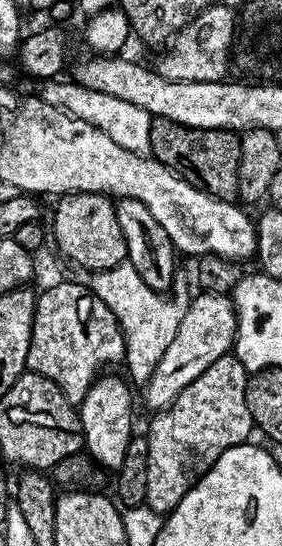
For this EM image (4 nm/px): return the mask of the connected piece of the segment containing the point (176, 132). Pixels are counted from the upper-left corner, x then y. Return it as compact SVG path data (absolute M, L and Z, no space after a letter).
M153 117L150 124L150 154L157 162L170 168L175 174L206 191L211 198L221 198L231 202L238 195L238 160L240 159L240 134L234 130L203 130L193 126L183 126L174 120Z

